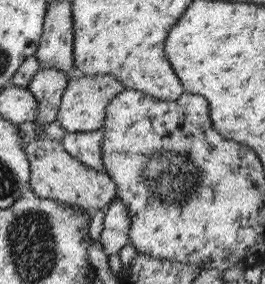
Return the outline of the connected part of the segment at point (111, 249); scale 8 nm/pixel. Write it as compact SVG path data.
M114 199L104 211L102 231L98 237L104 255L118 253L118 250L127 244L128 226L130 217L125 213L121 202Z

